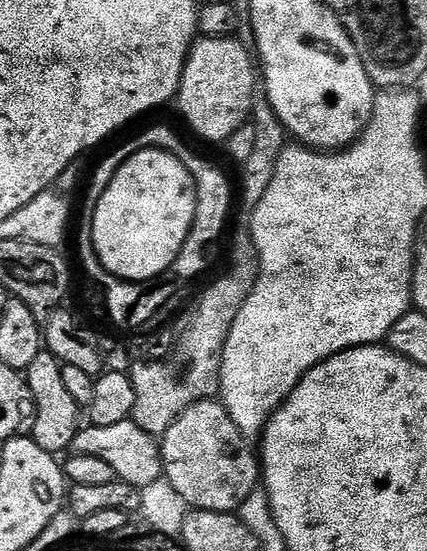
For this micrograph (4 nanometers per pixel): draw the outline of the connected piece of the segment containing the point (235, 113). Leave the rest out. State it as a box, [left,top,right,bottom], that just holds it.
[177,38,257,142]

